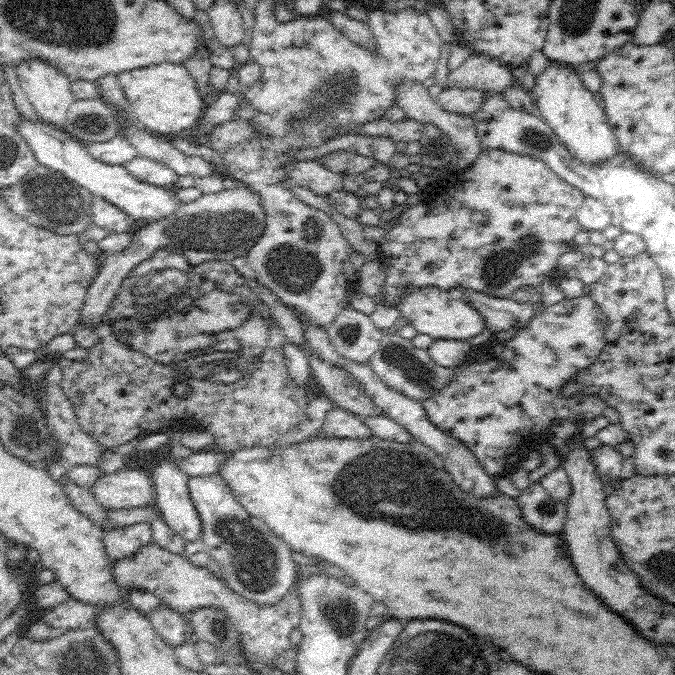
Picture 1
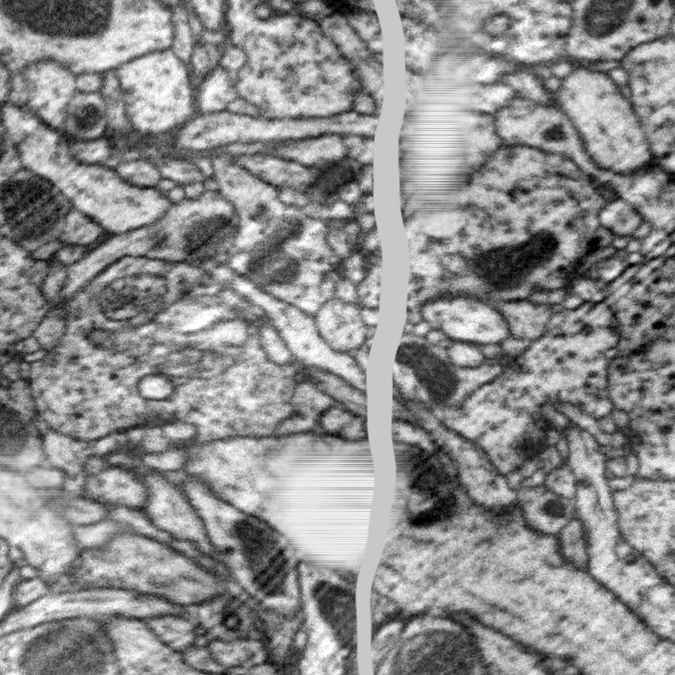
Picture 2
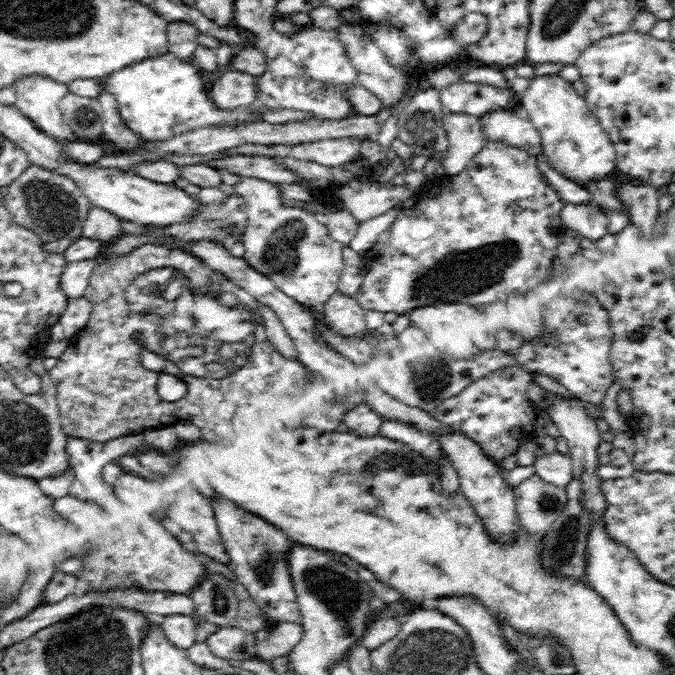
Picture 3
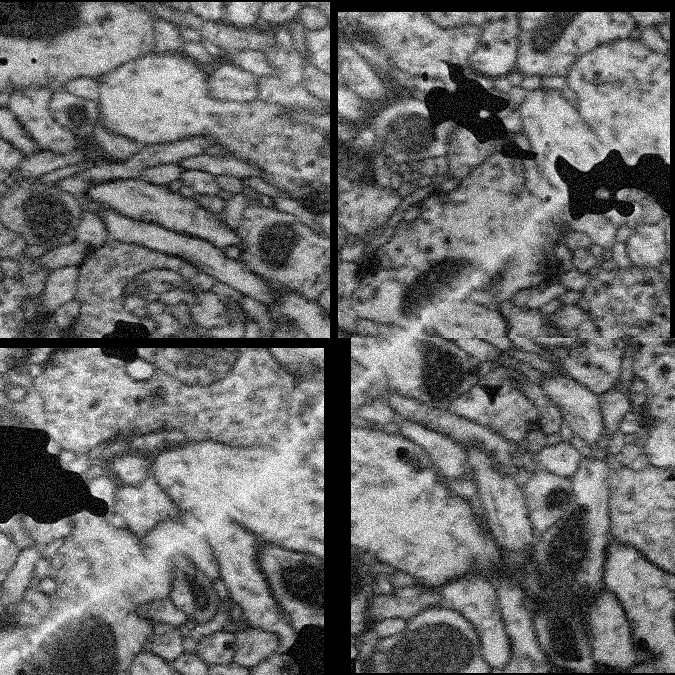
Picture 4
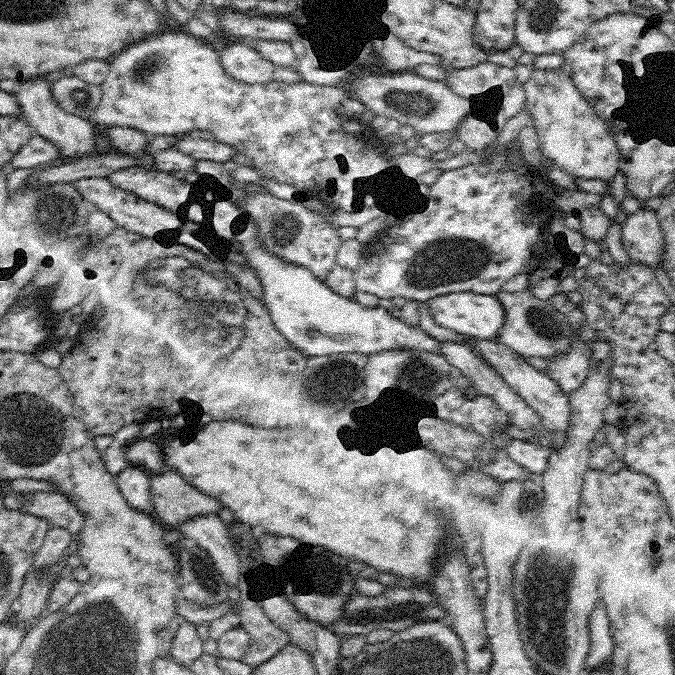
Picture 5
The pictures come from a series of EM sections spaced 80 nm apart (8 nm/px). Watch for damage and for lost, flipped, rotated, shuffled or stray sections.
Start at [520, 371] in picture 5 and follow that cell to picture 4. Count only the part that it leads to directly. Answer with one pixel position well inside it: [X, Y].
[581, 408]

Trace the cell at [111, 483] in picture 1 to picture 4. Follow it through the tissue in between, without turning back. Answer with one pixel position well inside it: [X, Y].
[143, 506]

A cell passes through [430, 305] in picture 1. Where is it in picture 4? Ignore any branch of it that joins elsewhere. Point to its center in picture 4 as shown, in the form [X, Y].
[471, 325]

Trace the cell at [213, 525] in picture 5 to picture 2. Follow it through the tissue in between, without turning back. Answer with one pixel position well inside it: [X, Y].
[169, 508]

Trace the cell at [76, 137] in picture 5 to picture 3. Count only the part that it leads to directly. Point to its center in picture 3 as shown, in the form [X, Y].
[39, 99]

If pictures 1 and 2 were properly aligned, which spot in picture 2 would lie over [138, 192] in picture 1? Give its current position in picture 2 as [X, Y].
[115, 199]

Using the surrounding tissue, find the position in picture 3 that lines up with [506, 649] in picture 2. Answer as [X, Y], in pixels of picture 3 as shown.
[505, 649]

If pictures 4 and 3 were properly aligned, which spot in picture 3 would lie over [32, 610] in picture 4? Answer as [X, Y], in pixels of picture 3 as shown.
[59, 590]

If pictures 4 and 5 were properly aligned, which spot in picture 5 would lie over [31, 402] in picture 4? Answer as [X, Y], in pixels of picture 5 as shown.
[59, 391]

